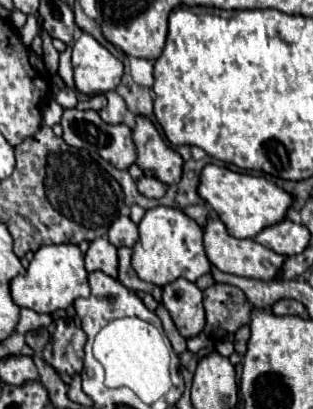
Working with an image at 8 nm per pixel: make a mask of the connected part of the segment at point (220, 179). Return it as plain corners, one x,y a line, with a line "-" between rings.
207,165
203,169
199,195
213,207
219,219
227,225
227,231
239,239
255,237
259,231
263,231
263,227
281,223
283,219
287,219
287,211
293,205
293,197
273,181
261,175
237,173
219,165

